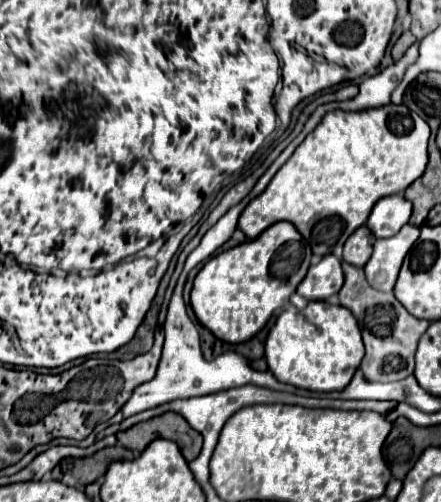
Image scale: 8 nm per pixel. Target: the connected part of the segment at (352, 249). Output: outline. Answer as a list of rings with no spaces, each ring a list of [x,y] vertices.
[[[362,225],[360,229],[356,229],[356,233],[352,233],[352,237],[348,237],[348,241],[344,245],[344,261],[364,267],[368,257],[372,255],[374,241],[376,241],[376,237],[372,235],[372,231],[366,225]]]

